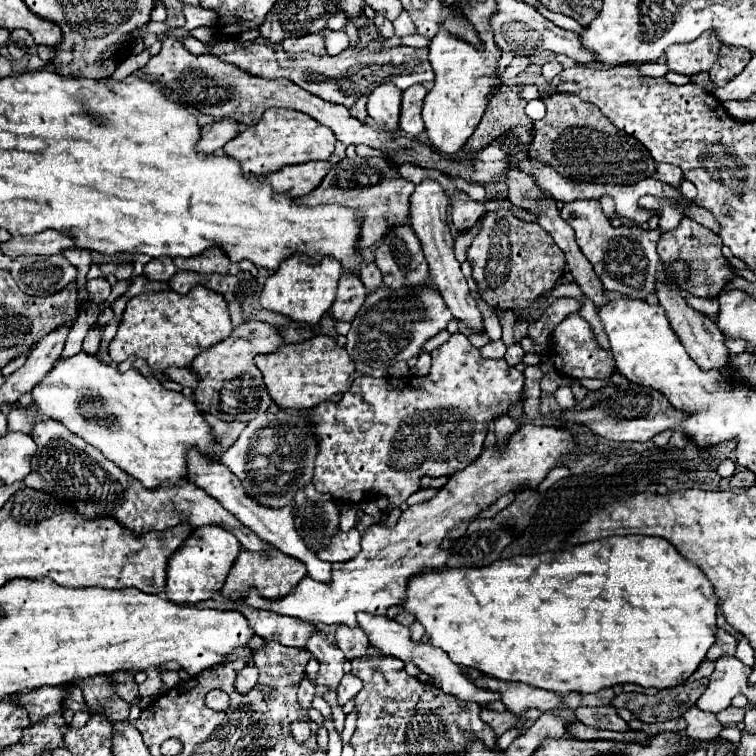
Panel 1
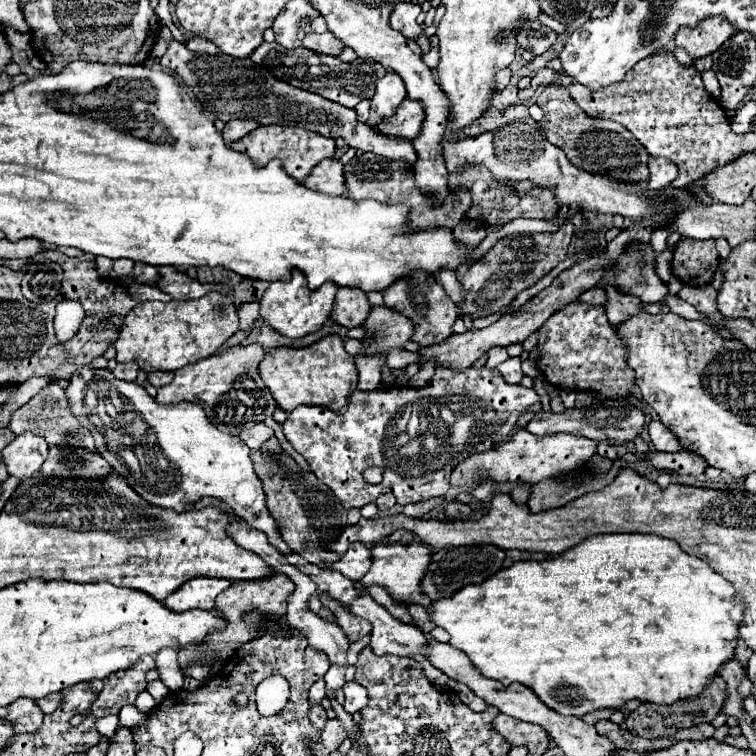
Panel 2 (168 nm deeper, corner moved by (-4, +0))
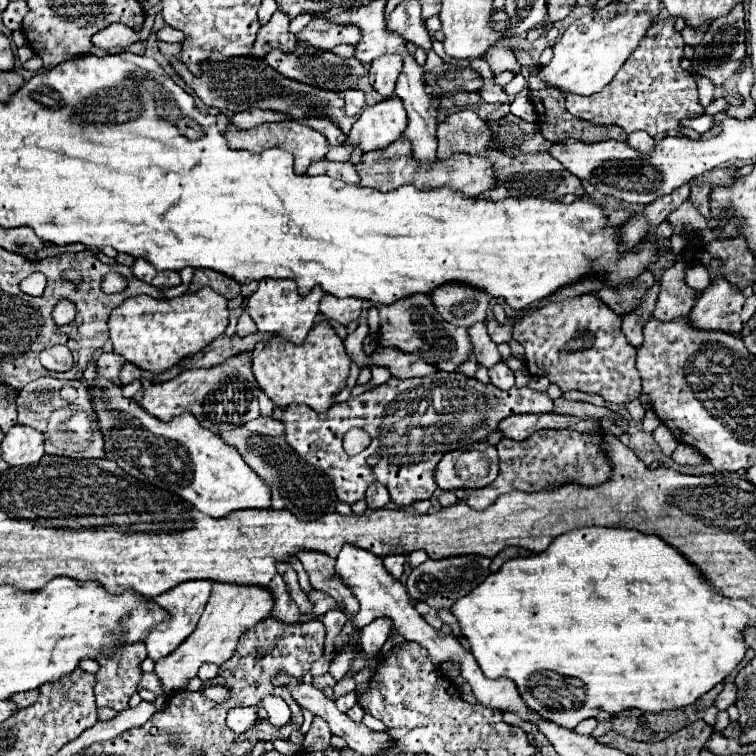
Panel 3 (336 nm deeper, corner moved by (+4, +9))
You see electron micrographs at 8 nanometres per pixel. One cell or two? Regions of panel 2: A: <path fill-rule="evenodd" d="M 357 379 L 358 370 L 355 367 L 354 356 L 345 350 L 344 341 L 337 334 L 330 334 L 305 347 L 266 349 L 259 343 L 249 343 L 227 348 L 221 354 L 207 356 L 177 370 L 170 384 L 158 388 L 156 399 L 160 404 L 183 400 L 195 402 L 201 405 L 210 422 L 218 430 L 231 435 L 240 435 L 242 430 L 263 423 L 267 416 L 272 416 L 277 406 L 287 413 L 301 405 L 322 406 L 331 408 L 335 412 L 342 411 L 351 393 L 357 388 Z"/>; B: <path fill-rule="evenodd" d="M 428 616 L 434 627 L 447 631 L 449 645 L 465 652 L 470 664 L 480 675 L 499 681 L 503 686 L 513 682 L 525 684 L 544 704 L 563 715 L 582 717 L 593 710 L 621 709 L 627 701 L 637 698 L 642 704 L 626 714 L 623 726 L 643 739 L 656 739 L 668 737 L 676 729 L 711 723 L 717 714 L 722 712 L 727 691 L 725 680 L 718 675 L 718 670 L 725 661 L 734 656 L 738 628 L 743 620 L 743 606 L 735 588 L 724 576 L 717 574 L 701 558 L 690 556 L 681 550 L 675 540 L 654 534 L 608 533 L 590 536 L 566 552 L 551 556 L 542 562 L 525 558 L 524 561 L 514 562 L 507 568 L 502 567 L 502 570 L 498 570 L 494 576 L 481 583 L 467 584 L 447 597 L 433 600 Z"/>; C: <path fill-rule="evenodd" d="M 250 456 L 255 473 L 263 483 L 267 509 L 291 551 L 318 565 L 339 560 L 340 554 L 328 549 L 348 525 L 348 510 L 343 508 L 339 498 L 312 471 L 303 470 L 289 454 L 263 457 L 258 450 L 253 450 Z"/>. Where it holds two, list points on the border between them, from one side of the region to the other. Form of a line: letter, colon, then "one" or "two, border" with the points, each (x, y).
A: two, border (266, 349), (258, 363), (257, 371), (277, 405)
B: two, border (717, 675), (694, 695), (677, 699), (672, 703), (654, 703), (652, 701), (642, 703)
C: one

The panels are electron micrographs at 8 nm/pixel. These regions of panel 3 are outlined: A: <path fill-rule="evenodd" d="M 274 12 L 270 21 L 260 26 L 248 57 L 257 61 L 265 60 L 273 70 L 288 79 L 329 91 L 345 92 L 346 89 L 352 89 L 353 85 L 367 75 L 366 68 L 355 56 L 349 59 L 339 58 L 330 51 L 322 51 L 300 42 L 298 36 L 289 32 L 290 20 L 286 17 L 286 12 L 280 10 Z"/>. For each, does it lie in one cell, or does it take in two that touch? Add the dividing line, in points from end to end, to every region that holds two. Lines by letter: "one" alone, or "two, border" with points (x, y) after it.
A: two, border (299, 41), (293, 51), (283, 53), (280, 50), (273, 49), (265, 57), (265, 60)

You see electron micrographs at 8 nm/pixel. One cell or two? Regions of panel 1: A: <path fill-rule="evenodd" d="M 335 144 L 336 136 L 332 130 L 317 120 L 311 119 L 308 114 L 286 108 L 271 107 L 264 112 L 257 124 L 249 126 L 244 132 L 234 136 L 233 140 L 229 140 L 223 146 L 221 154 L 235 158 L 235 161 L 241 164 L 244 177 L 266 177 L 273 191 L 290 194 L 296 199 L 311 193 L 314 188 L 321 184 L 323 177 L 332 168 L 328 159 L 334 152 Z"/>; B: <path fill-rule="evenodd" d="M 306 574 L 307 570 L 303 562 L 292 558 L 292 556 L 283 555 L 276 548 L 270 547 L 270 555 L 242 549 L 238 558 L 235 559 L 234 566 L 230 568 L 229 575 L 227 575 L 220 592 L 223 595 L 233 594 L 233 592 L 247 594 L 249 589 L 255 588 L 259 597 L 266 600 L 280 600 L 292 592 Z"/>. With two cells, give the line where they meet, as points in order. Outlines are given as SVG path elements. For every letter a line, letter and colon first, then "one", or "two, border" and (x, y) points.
A: two, border (327, 160), (318, 159), (284, 165), (265, 176)
B: one

